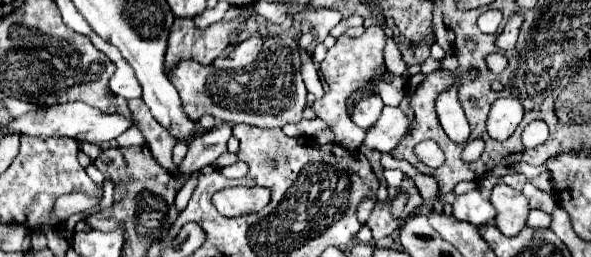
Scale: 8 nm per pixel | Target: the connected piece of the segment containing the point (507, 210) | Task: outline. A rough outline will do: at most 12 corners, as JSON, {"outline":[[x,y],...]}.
{"outline":[[504,183],[492,187],[498,231],[512,237],[526,225],[530,205]]}

